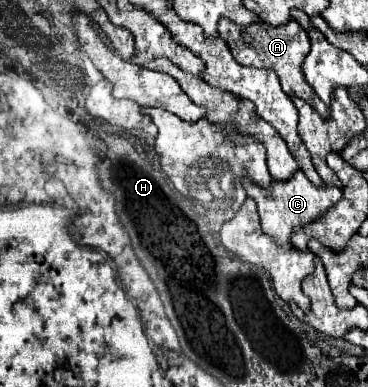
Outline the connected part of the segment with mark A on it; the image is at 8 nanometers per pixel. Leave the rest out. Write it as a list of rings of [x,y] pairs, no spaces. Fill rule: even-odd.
[[[222,19],[218,25],[218,33],[220,37],[228,43],[234,59],[240,65],[246,67],[258,67],[258,69],[272,69],[278,79],[280,85],[284,89],[286,95],[290,97],[298,97],[304,99],[306,103],[310,103],[322,117],[330,117],[328,107],[318,99],[318,95],[314,95],[314,89],[306,83],[304,73],[302,73],[302,63],[306,59],[306,55],[310,53],[310,39],[306,35],[306,31],[292,19],[290,23],[286,23],[284,27],[270,27],[270,25],[252,25],[246,31],[240,31],[234,23],[230,23],[228,19]]]

